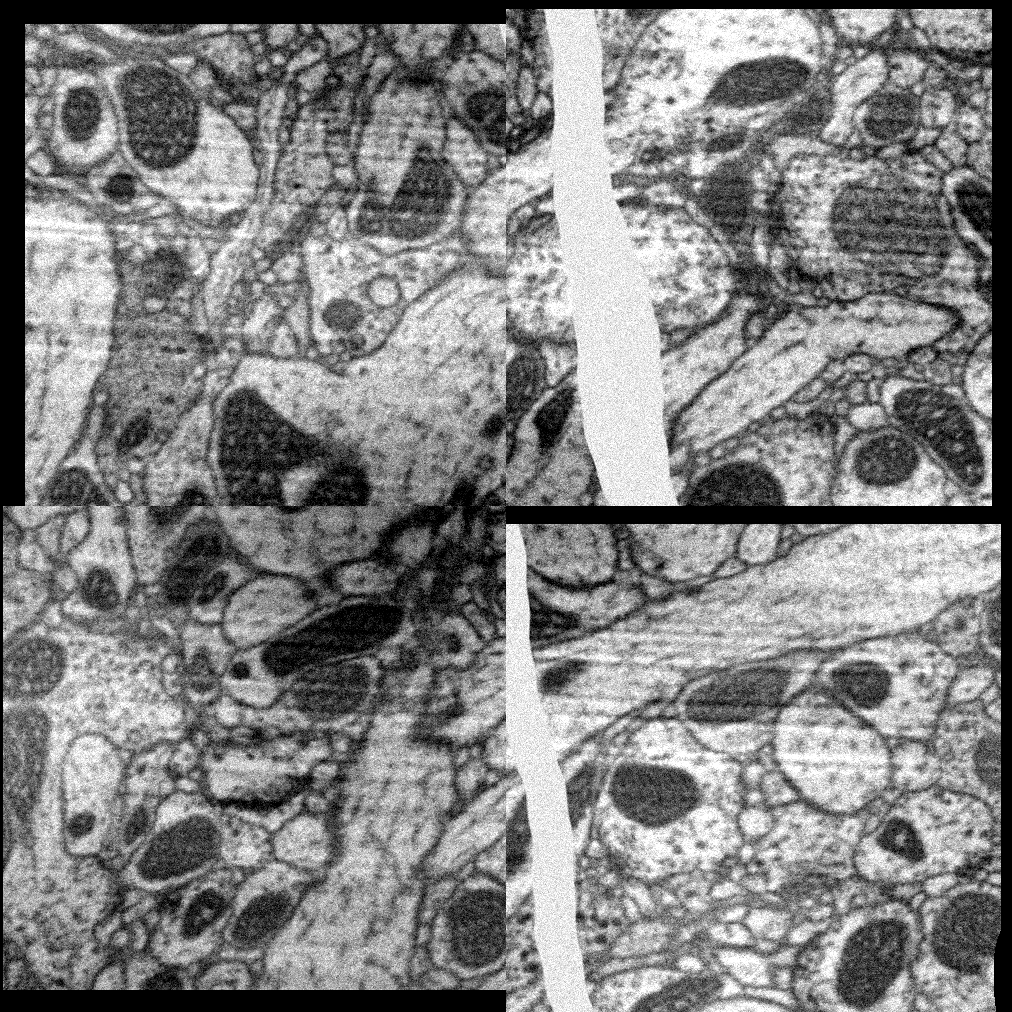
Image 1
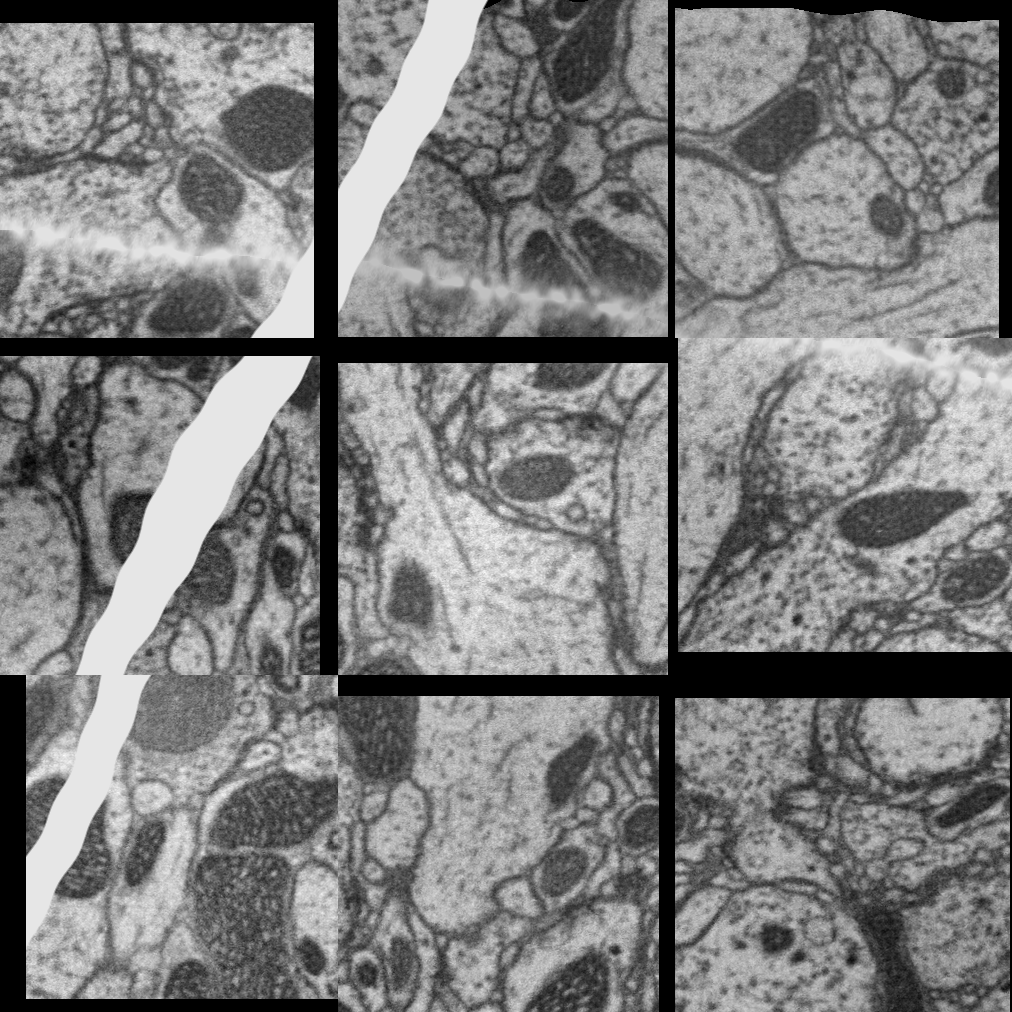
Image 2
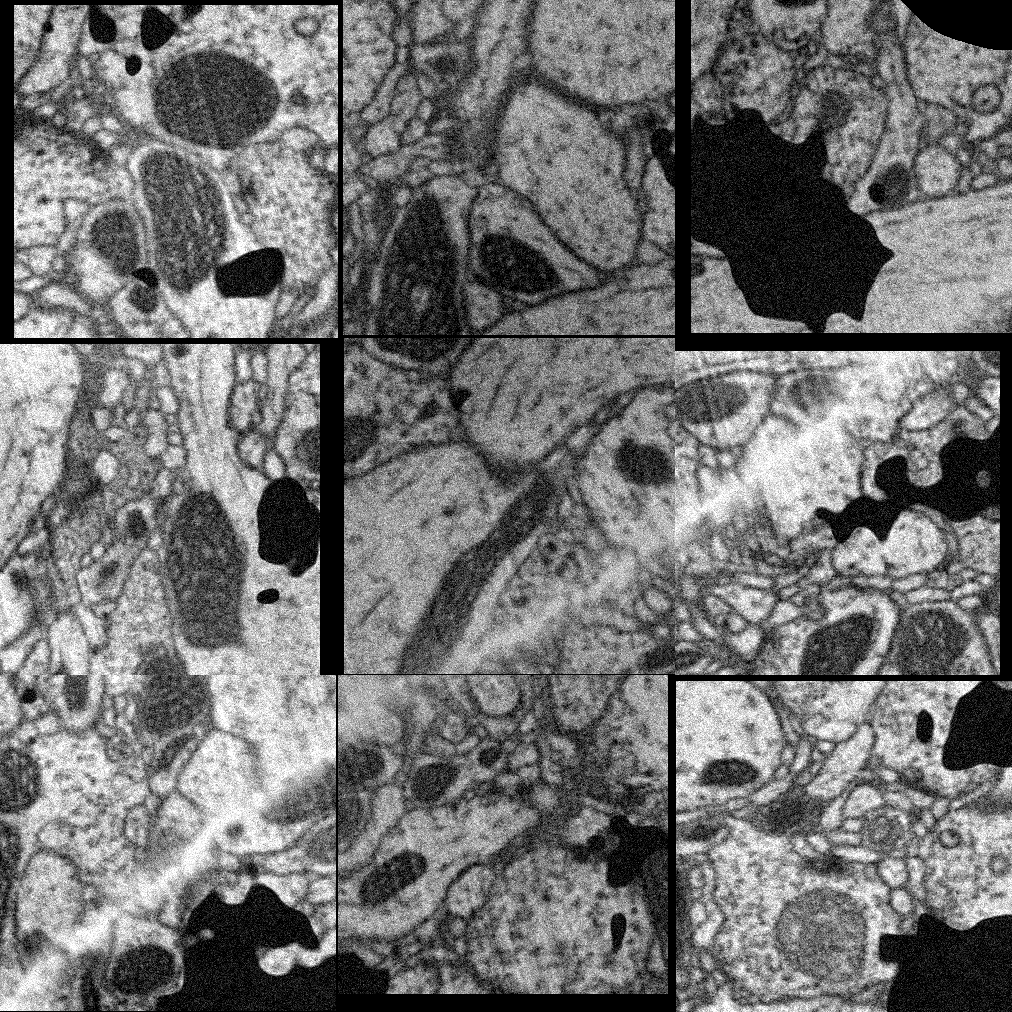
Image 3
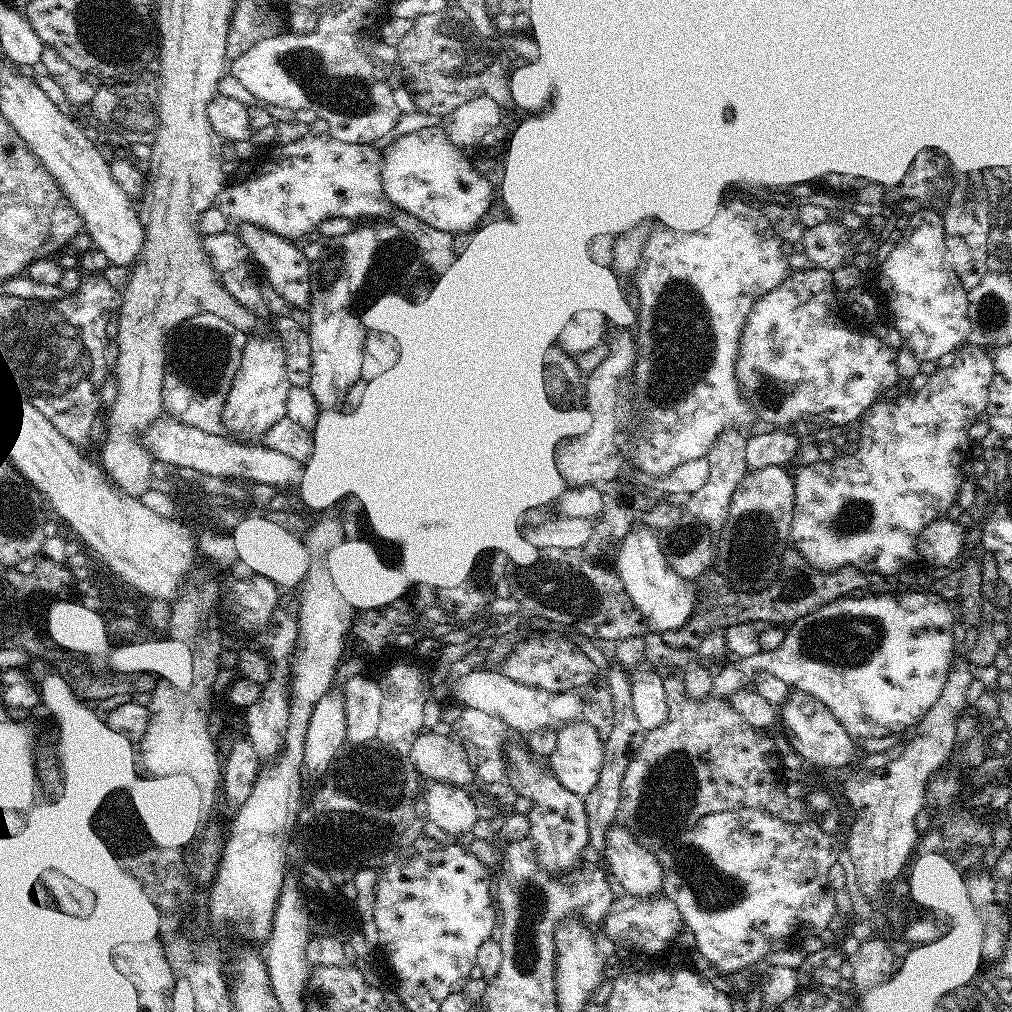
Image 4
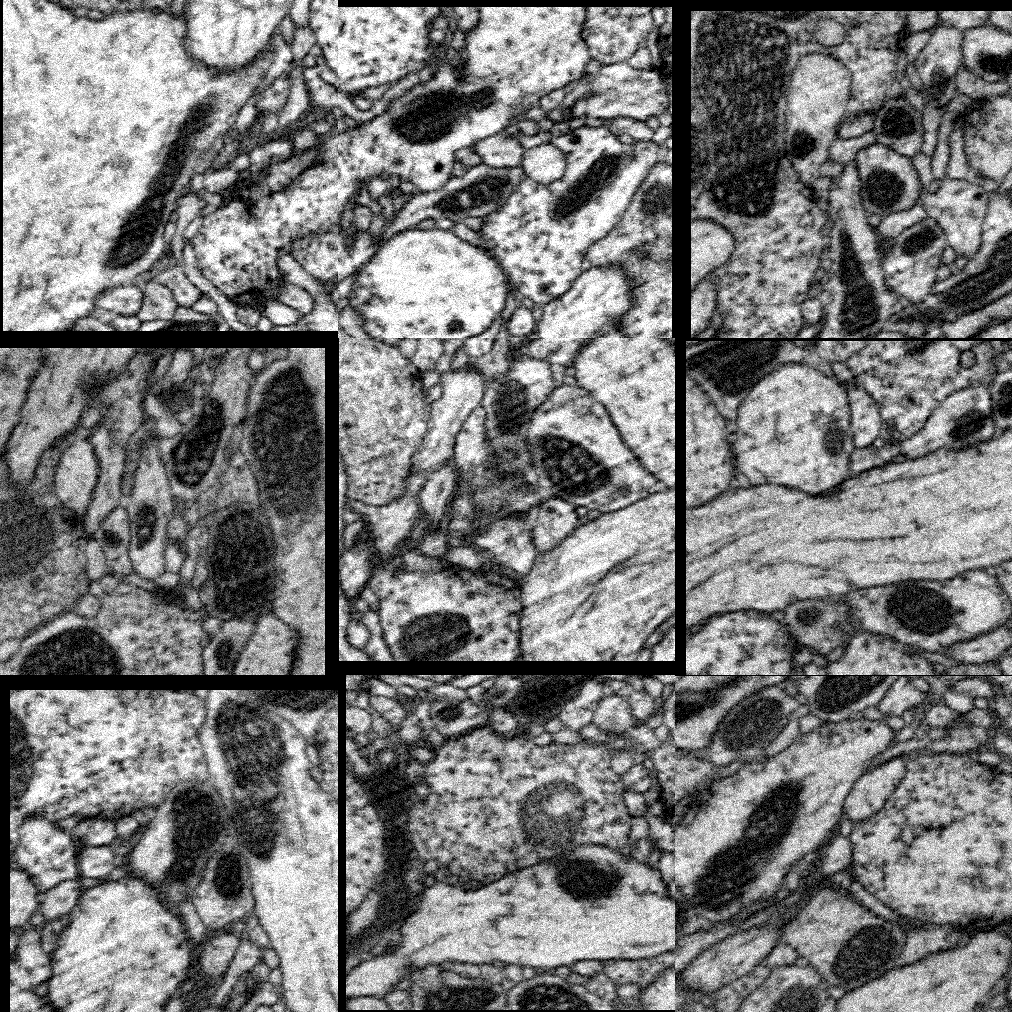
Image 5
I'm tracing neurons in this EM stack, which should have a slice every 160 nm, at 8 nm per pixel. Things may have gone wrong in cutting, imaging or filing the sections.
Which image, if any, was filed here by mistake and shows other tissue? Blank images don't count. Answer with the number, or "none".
4

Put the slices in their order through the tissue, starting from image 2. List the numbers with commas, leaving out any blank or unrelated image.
2, 5, 3, 1

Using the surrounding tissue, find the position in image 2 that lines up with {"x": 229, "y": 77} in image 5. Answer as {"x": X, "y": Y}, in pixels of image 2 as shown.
{"x": 697, "y": 522}

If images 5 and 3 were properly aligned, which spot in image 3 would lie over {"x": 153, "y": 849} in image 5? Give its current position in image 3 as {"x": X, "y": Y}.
{"x": 70, "y": 288}

